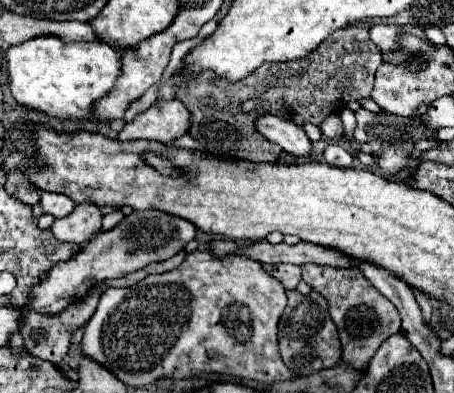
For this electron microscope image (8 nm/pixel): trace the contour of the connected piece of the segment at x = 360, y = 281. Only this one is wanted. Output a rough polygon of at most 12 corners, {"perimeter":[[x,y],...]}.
{"perimeter":[[304,264],[328,300],[342,362],[364,370],[400,332],[398,310],[358,268]]}

